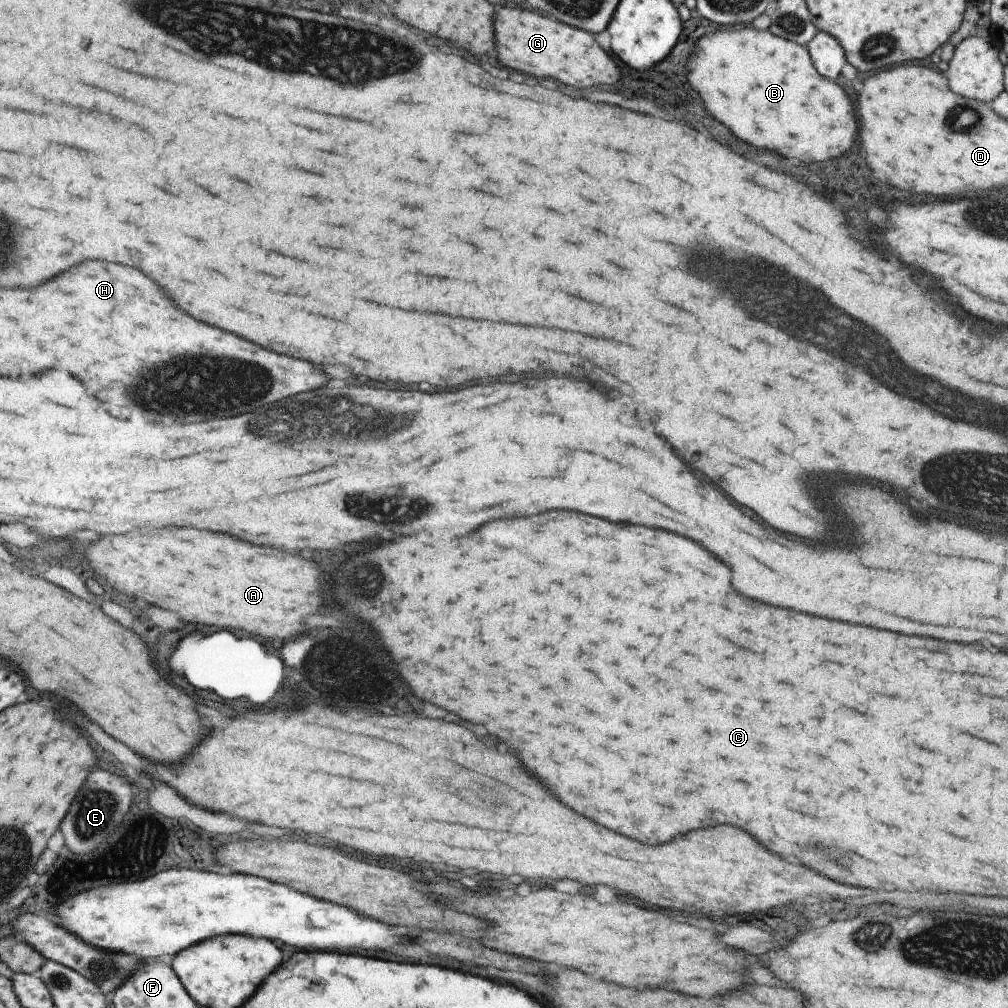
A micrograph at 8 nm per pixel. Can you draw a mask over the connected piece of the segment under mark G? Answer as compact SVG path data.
M503 6L493 16L493 32L499 64L517 72L537 78L555 78L575 88L609 86L619 78L619 68L609 54L597 46L589 32L558 22L537 11Z

